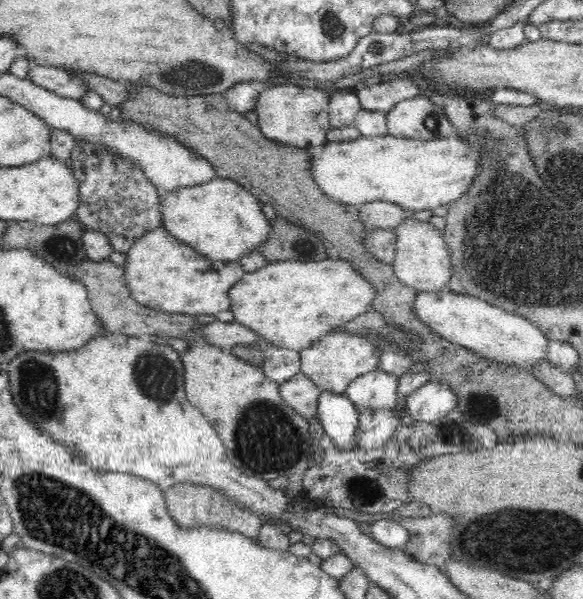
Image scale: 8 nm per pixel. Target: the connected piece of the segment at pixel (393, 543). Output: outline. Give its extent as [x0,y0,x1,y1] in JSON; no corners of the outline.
[371,517,411,553]

